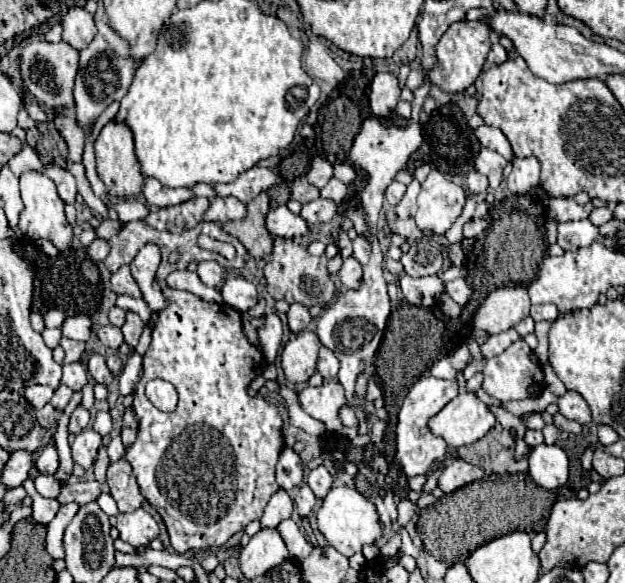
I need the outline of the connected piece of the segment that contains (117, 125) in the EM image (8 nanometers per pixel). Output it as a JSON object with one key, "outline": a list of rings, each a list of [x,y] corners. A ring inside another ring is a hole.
{"outline":[[[109,121],[101,129],[101,133],[95,141],[95,159],[97,159],[97,173],[113,197],[133,197],[141,191],[145,177],[141,173],[141,165],[135,155],[133,133],[125,123]]]}

